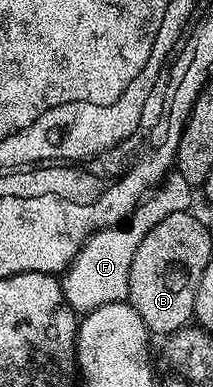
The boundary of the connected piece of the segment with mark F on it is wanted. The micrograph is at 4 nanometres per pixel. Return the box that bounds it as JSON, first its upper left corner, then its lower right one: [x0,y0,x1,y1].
[59,174,194,317]

